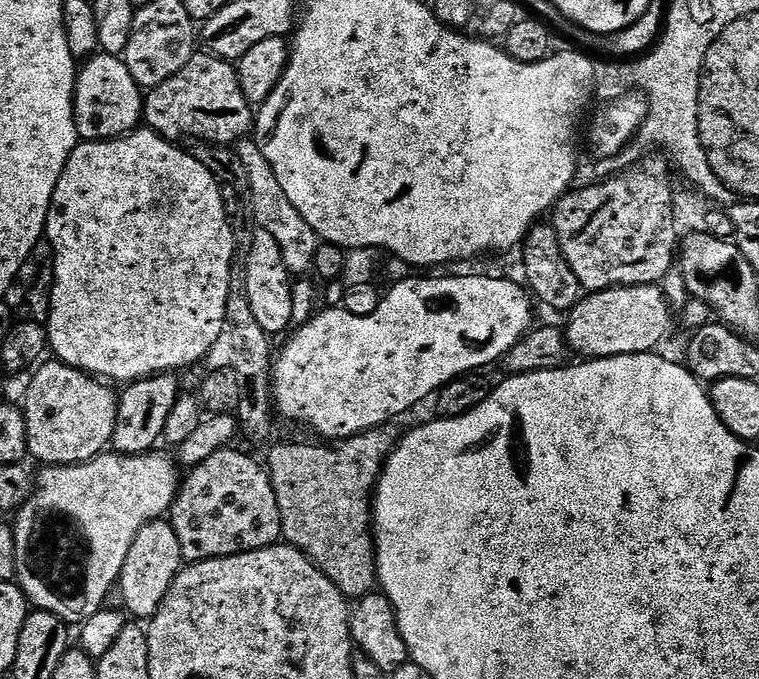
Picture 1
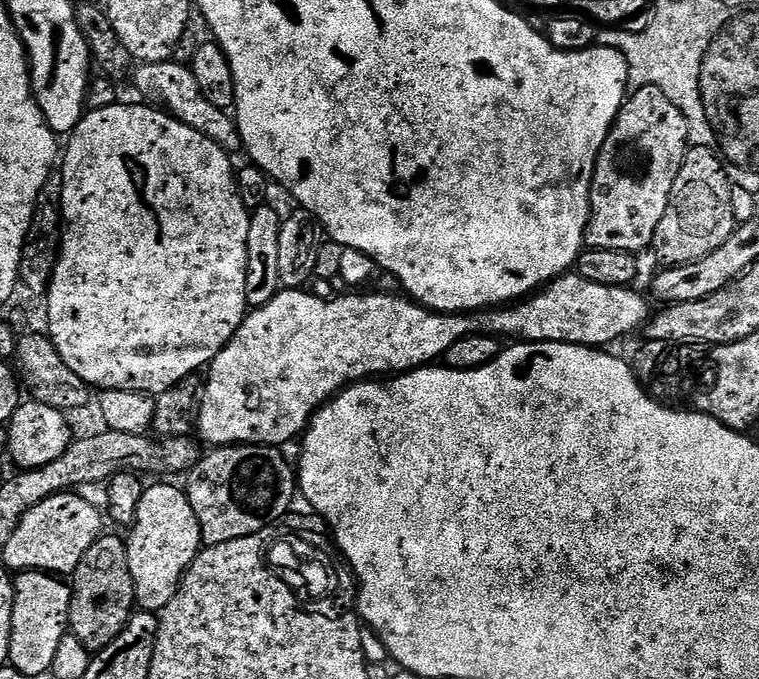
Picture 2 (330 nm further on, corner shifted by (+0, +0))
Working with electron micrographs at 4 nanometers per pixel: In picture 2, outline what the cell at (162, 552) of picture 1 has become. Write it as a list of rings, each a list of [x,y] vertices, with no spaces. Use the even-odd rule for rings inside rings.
[[[156,482],[145,487],[138,502],[136,521],[130,528],[132,537],[127,537],[130,574],[134,578],[137,605],[143,611],[161,613],[170,598],[180,588],[184,572],[202,550],[200,523],[190,506],[187,491],[175,488],[172,482]]]

